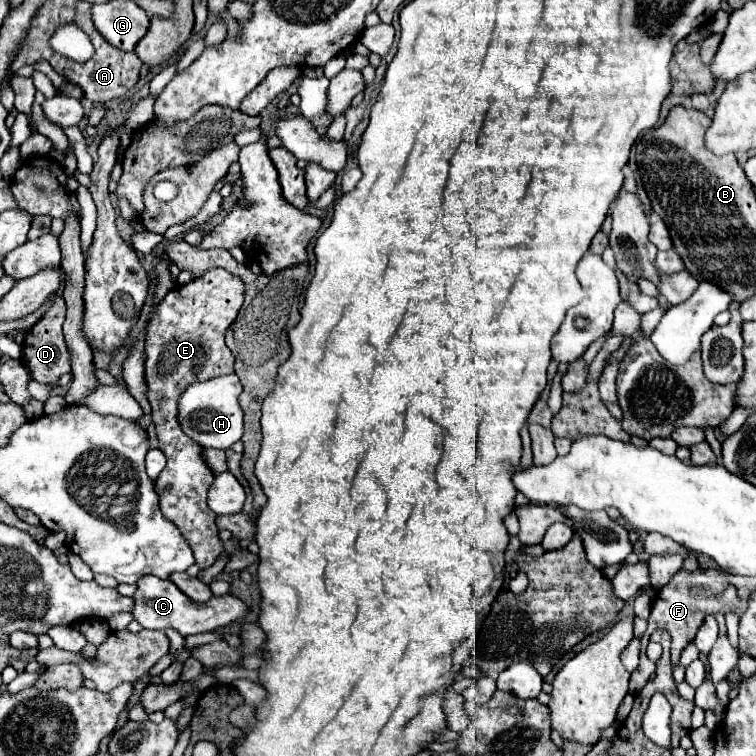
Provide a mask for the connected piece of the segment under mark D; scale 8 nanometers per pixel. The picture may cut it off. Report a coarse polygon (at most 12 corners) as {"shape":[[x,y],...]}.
{"shape":[[61,296],[23,344],[25,366],[41,384],[71,372]]}

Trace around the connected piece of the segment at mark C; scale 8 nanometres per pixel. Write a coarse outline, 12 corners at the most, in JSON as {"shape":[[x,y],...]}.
{"shape":[[143,576],[135,620],[181,636],[217,632],[249,614],[227,594],[195,604],[171,580]]}

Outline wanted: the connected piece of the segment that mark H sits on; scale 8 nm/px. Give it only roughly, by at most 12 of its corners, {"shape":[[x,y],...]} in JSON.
{"shape":[[237,374],[191,384],[183,432],[203,448],[243,436]]}

